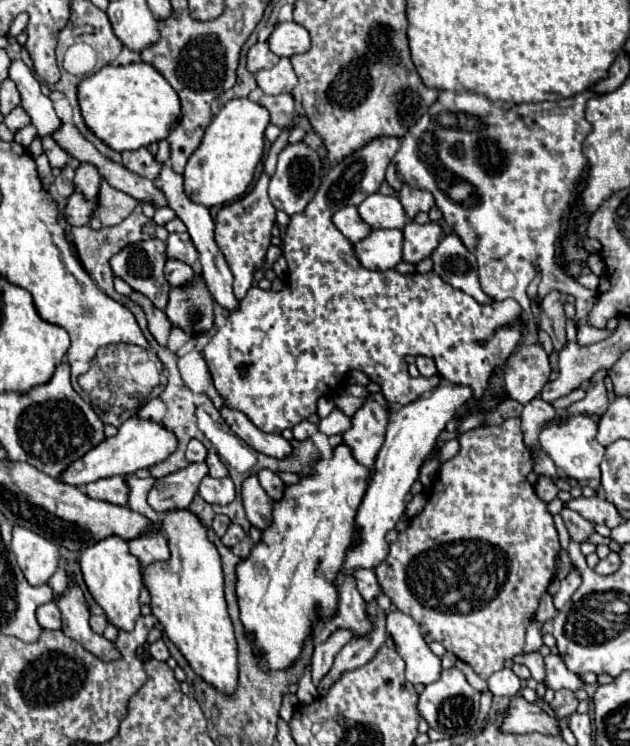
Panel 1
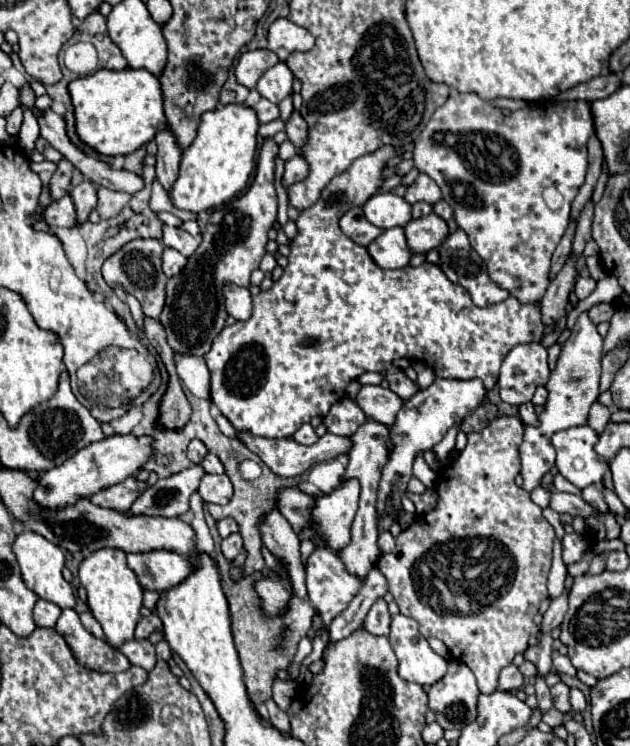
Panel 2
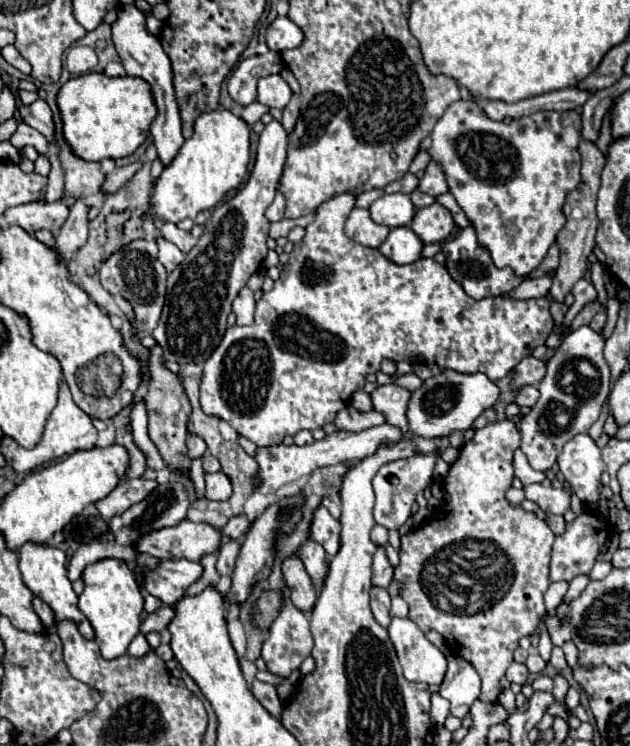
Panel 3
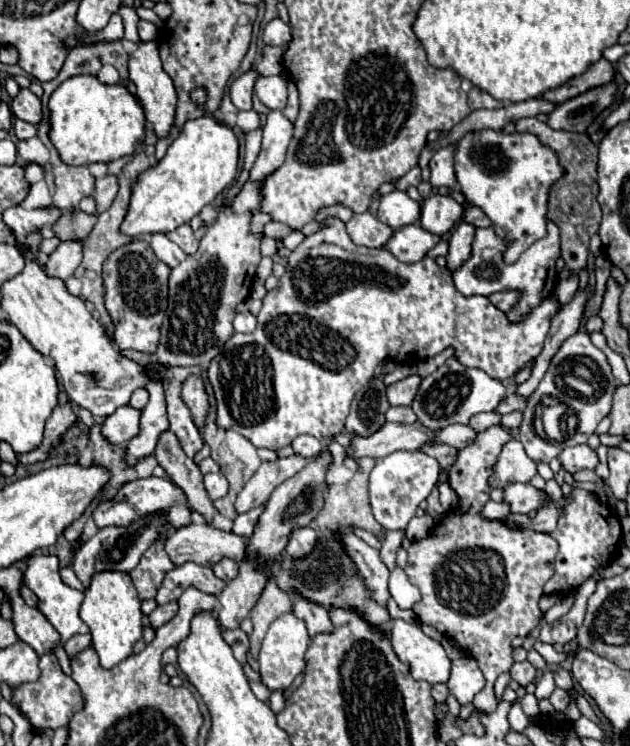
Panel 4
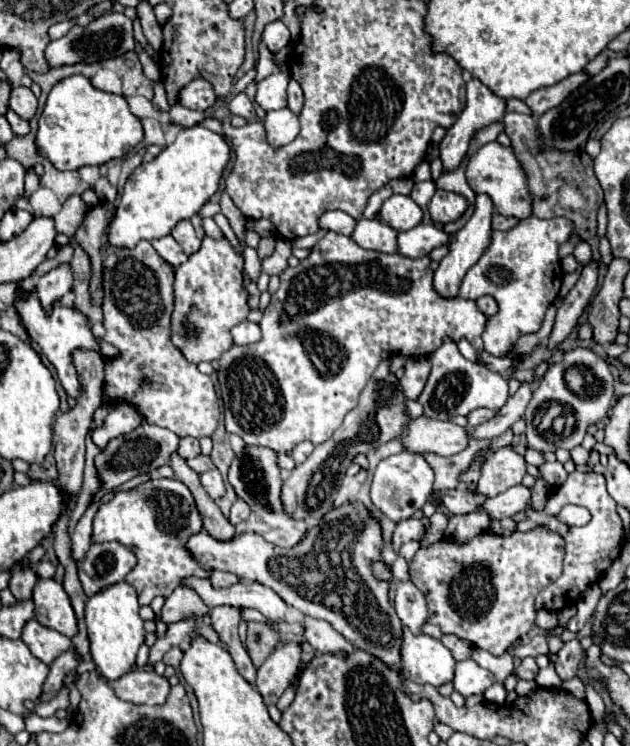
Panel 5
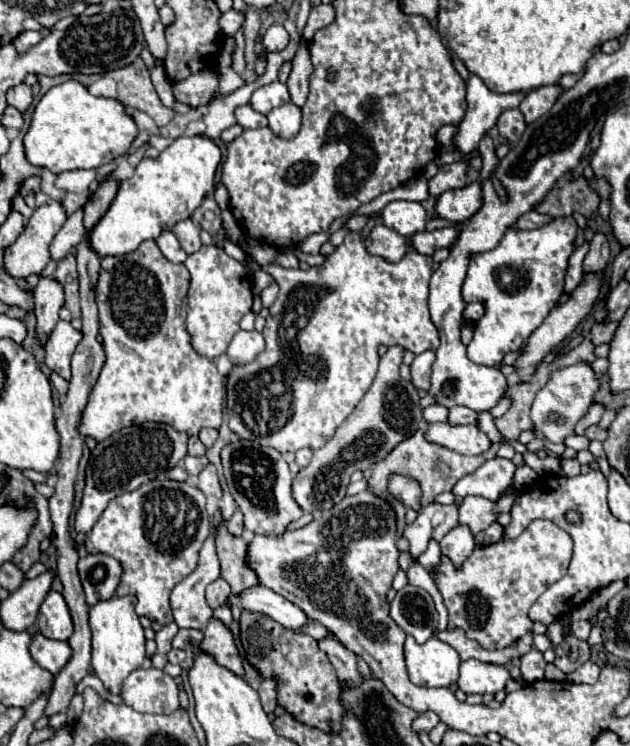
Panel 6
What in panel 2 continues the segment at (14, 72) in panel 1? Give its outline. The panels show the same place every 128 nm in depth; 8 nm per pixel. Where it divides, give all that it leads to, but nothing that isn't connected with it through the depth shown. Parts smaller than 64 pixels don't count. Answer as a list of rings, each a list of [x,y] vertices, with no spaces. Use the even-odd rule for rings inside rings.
[[[28,84],[20,88],[20,102],[22,102],[22,106],[28,106],[28,108],[32,108],[32,110],[34,110],[34,114],[38,116],[40,112],[34,108],[34,98],[36,98],[36,96],[34,96],[34,92],[30,90],[30,86],[28,86]]]

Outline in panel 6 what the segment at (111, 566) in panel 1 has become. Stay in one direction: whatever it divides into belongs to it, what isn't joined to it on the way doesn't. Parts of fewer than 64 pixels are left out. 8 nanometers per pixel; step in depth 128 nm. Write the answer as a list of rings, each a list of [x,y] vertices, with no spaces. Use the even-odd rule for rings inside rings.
[[[110,598],[90,608],[90,630],[92,630],[92,670],[102,680],[104,688],[112,694],[122,692],[126,676],[140,668],[144,662],[144,628],[134,612],[136,598]]]

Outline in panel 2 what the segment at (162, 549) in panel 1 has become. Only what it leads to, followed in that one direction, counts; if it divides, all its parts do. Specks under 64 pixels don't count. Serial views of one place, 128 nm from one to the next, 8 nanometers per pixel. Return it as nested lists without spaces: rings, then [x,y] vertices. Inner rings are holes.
[[[144,552],[144,554],[128,554],[128,566],[136,574],[140,586],[144,590],[166,592],[172,586],[178,586],[192,574],[192,560],[184,556],[176,556],[176,552]]]

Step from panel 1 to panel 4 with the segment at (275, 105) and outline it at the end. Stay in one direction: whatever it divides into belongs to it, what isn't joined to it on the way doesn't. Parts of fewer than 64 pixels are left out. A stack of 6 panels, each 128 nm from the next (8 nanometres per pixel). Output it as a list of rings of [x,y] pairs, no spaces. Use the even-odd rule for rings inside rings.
[[[248,110],[248,112],[238,112],[236,126],[238,126],[240,130],[250,132],[250,130],[256,130],[256,128],[260,126],[260,118],[258,118],[258,114],[256,114],[254,110]]]

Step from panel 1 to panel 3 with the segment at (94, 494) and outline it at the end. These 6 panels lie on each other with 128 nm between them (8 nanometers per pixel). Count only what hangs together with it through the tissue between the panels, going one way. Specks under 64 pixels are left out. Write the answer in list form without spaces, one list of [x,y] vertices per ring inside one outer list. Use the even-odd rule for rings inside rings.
[[[134,478],[134,480],[124,480],[120,482],[106,498],[96,502],[96,508],[102,516],[102,520],[110,520],[122,512],[126,512],[130,506],[142,502],[154,488],[158,486],[156,480],[142,480],[142,478]]]

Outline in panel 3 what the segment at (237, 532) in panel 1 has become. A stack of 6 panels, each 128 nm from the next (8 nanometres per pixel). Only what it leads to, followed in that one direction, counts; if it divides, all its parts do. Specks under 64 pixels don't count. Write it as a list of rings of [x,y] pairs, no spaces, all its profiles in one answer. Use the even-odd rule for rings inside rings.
[[[226,540],[224,548],[220,548],[218,552],[218,562],[216,562],[216,570],[220,576],[230,576],[234,572],[234,564],[236,564],[236,556],[238,556],[238,542],[236,540]]]

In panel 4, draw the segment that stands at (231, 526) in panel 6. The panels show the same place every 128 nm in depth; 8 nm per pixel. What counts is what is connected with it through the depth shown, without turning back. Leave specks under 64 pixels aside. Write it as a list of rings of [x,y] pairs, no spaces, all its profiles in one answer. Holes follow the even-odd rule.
[[[296,454],[290,458],[278,458],[276,462],[262,462],[260,468],[246,482],[242,492],[238,494],[238,498],[234,502],[236,512],[242,514],[242,512],[248,512],[250,508],[264,504],[276,486],[280,486],[284,480],[292,478],[308,462],[310,462],[310,458],[304,460],[302,456],[296,456]]]

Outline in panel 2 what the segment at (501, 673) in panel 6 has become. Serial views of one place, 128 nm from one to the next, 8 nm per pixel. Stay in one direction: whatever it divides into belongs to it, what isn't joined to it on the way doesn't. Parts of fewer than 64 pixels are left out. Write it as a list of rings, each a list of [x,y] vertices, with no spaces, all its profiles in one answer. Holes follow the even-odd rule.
[[[452,660],[446,676],[430,688],[428,706],[436,712],[436,722],[444,730],[462,730],[464,724],[472,722],[472,716],[476,716],[478,694],[480,690],[472,670],[464,662]]]

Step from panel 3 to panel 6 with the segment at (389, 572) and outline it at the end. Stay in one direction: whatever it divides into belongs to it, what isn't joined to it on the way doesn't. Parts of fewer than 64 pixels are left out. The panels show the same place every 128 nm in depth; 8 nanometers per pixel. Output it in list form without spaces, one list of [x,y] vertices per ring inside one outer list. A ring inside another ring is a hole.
[[[428,504],[418,512],[414,524],[408,524],[404,536],[410,542],[410,554],[418,558],[426,548],[428,542],[434,538],[440,542],[452,528],[458,526],[458,506],[456,504]]]

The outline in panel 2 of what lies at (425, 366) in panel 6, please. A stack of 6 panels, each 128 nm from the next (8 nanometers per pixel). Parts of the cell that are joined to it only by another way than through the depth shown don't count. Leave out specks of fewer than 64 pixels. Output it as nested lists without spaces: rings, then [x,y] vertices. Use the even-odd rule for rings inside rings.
[[[362,386],[362,390],[356,396],[356,402],[370,420],[376,420],[388,428],[392,428],[396,414],[404,404],[404,400],[398,394],[382,386]],[[418,454],[414,460],[414,476],[426,486],[426,488],[434,488],[436,484],[436,472],[426,464],[424,454]]]

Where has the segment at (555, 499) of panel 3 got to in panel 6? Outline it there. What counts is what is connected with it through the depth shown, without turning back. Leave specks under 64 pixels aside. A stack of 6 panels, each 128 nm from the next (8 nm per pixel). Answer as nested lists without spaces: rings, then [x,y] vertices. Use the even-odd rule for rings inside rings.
[[[512,490],[508,496],[502,496],[498,502],[484,500],[478,496],[466,496],[460,504],[460,524],[468,526],[470,532],[476,536],[496,520],[498,512],[510,512],[516,496],[516,490]]]

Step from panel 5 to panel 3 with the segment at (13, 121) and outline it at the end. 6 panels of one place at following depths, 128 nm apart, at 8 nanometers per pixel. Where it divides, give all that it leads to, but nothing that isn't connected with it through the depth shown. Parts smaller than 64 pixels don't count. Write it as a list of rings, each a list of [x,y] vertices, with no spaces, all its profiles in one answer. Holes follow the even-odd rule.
[[[24,122],[18,124],[18,128],[16,128],[16,132],[12,134],[10,142],[12,142],[16,148],[22,148],[22,146],[34,146],[40,154],[48,150],[48,140],[46,140],[38,130],[30,128],[30,126],[24,124]]]

